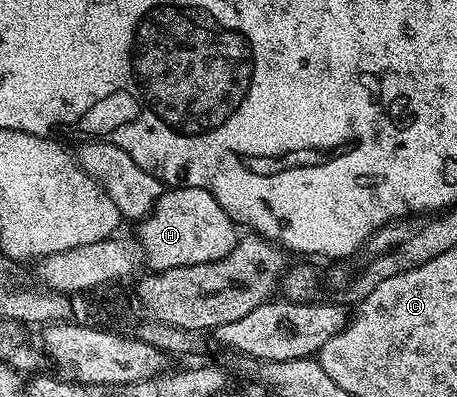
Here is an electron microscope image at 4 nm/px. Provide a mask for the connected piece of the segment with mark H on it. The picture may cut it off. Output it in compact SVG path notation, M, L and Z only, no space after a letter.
M185 186L163 191L154 209L141 221L140 228L145 263L151 264L149 267L155 272L216 262L228 255L240 239L234 219L208 190Z

